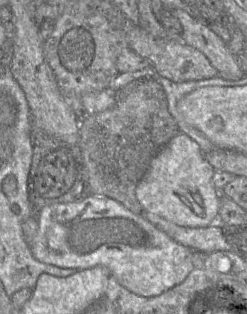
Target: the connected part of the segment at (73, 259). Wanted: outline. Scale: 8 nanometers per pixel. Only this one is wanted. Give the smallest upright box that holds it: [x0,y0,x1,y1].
[29,196,193,296]

